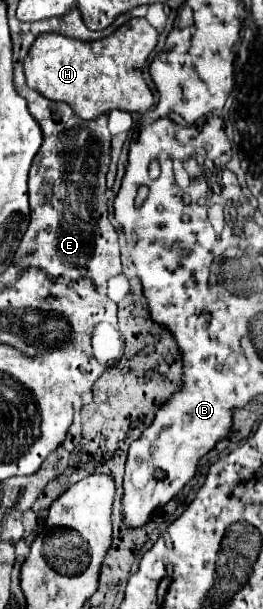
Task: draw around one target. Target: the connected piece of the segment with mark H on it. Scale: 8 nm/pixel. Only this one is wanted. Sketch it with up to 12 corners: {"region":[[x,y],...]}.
{"region":[[130,19],[96,41],[44,33],[26,83],[82,119],[146,113],[158,31]]}

